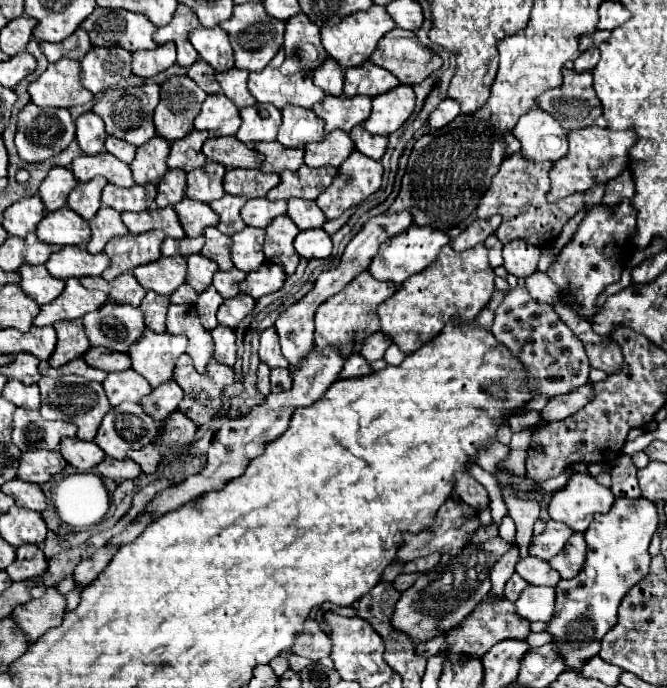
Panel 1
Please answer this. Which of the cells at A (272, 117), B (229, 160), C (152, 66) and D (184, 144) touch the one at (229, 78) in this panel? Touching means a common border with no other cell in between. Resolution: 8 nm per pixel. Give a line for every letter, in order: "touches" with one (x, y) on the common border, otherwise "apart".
A: touches (247, 105)
B: apart
C: apart
D: apart

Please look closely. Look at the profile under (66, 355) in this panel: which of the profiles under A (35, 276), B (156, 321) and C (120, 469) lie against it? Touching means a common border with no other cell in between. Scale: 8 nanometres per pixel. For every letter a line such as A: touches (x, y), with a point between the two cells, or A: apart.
A: apart
B: apart
C: apart

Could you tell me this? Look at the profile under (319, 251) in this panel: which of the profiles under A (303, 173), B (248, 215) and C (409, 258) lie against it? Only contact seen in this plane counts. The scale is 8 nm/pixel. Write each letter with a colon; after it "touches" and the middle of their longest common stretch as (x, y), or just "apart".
A: apart
B: apart
C: apart

